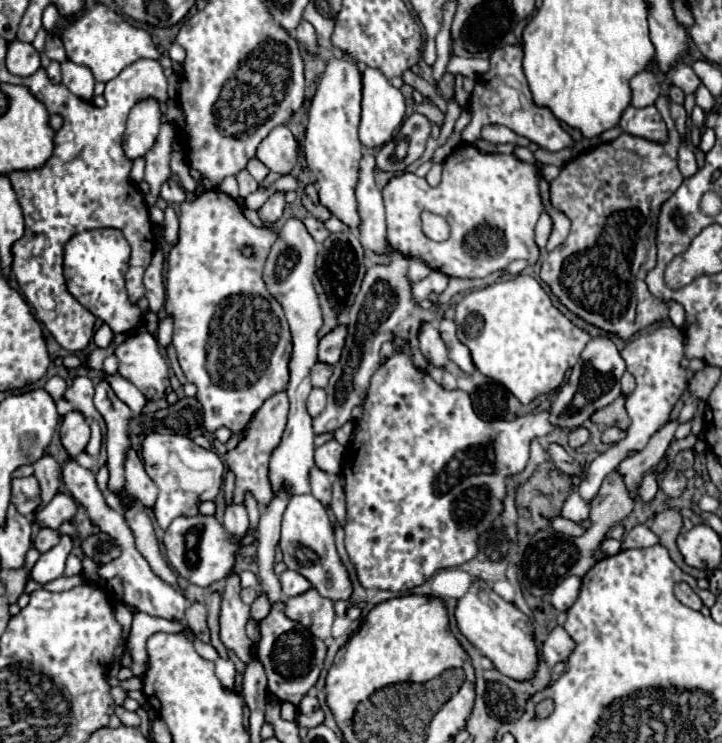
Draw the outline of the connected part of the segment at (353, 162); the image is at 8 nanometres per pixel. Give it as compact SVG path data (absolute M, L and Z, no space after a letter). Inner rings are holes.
M336 54L336 58L328 60L326 72L312 98L304 140L304 156L310 172L316 176L320 204L324 204L332 212L332 216L336 216L348 228L360 226L358 202L354 196L362 158L362 144L358 140L360 98L362 74L358 66L352 64L346 54Z

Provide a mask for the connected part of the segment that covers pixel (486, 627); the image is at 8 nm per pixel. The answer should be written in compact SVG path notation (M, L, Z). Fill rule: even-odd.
M474 582L464 598L456 606L456 622L460 632L484 654L488 656L496 670L518 682L530 680L538 666L538 648L534 642L534 626L526 614L522 614L514 604L500 598L496 592L486 588L482 582ZM480 592L486 592L482 600Z

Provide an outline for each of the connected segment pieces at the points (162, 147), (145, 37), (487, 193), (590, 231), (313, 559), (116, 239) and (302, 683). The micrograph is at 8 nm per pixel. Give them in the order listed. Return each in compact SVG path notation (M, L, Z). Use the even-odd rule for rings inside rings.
M162 124L160 134L154 142L154 146L150 148L150 152L146 154L146 176L144 180L150 186L150 194L146 196L148 206L156 204L156 198L160 194L160 186L172 178L172 170L170 170L170 156L172 156L172 142L176 138L176 128L172 124Z
M96 4L92 10L84 12L80 18L74 18L68 24L66 32L62 34L62 42L66 48L68 60L88 66L94 78L100 82L112 80L114 76L120 74L122 68L130 66L132 62L140 58L160 58L148 30L132 26L120 14L116 14L112 8L104 4Z
M464 142L446 158L442 180L438 186L428 186L424 178L418 178L412 172L404 172L400 178L392 178L384 186L384 204L386 204L386 220L388 220L388 244L392 250L408 256L424 260L432 270L440 270L448 276L458 278L486 278L496 270L506 268L512 260L524 258L530 264L538 260L538 246L534 242L534 226L542 214L542 200L538 192L538 180L542 172L534 170L532 164L518 160L514 154L482 154L474 146L466 146ZM430 210L440 214L452 226L452 234L446 242L432 242L422 232L420 214Z
M660 96L660 98L656 100L656 108L660 108L660 114L662 114L662 118L664 118L664 122L666 122L666 126L668 126L668 140L666 140L666 142L663 144L655 143L630 134L622 134L622 136L616 138L614 142L600 144L598 148L594 148L594 150L590 150L590 152L586 152L586 154L580 154L580 156L576 156L574 160L566 162L566 164L560 168L560 174L550 182L550 202L552 202L552 206L554 206L556 210L564 212L564 214L572 220L572 228L570 228L570 234L568 234L568 238L564 240L564 244L560 244L558 248L554 248L554 250L548 254L548 258L542 262L540 278L550 286L552 294L560 300L560 304L564 304L572 314L576 314L578 318L582 318L582 320L588 322L588 324L594 324L594 326L600 328L600 330L606 330L606 332L612 332L612 334L620 336L622 340L630 340L638 330L646 328L648 324L652 324L652 322L662 322L662 320L668 318L664 310L662 310L662 314L660 314L660 300L654 298L654 296L648 292L644 280L638 276L642 264L646 262L648 248L654 244L654 224L658 224L658 208L676 192L676 188L678 188L678 186L682 184L682 180L684 180L682 174L680 174L680 170L678 170L678 146L680 146L680 136L678 136L678 132L676 132L674 120L670 118L670 102L668 102L664 96Z
M302 494L302 496L290 498L286 512L282 516L282 532L280 532L278 548L282 550L284 564L290 570L302 574L322 596L326 596L334 602L350 598L352 584L350 584L346 568L340 562L338 552L336 552L334 530L330 526L328 512L312 494Z
M94 228L74 234L64 246L64 280L68 292L96 318L106 322L114 336L140 326L142 312L128 300L124 274L130 262L130 244L116 228Z
M274 602L270 608L270 614L258 622L260 628L260 640L256 644L256 658L262 662L264 672L268 676L266 690L278 700L278 702L290 702L298 708L300 700L308 694L308 690L318 682L324 658L326 658L326 644L318 638L312 638L306 634L306 630L290 620L284 614L284 602Z

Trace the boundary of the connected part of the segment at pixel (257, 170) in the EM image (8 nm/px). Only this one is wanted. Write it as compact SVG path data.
M252 158L250 162L248 162L248 168L246 168L252 176L254 176L254 180L258 182L258 184L262 184L262 180L268 176L268 168L258 160L258 158Z

